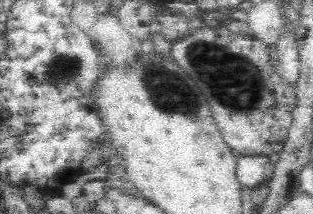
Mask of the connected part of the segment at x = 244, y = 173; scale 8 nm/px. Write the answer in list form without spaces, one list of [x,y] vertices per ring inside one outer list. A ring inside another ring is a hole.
[[[233,153],[234,173],[241,188],[247,194],[250,189],[261,182],[269,182],[273,174],[274,162],[267,155],[246,155],[245,153]]]

